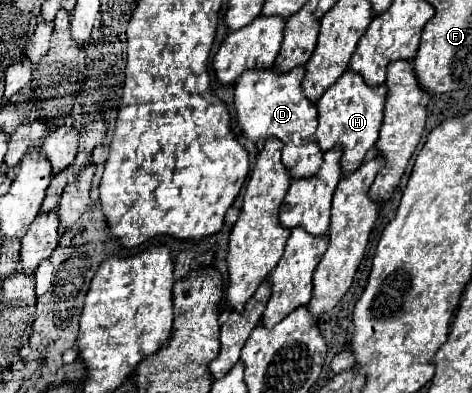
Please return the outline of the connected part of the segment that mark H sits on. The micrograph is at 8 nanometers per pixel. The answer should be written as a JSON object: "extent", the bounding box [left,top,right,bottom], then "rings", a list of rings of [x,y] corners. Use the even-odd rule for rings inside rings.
{"extent":[315,69,387,175],"rings":[[[347,69],[317,101],[319,127],[315,139],[319,141],[319,147],[323,151],[329,151],[333,145],[343,147],[343,157],[341,157],[343,175],[355,171],[365,161],[365,155],[375,147],[383,119],[385,95],[387,95],[385,83],[369,87],[359,73]]]}

